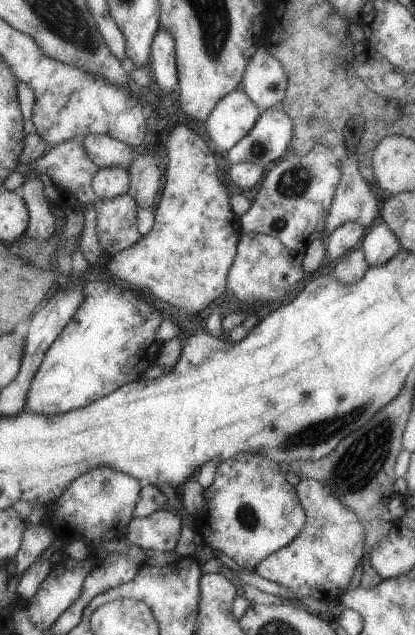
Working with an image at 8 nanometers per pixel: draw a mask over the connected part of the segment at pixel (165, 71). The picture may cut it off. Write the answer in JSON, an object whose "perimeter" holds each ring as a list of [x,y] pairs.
{"perimeter":[[[159,27],[151,42],[151,58],[147,65],[150,76],[161,91],[167,94],[174,92],[178,83],[178,68],[175,64],[175,42],[171,32]]]}

